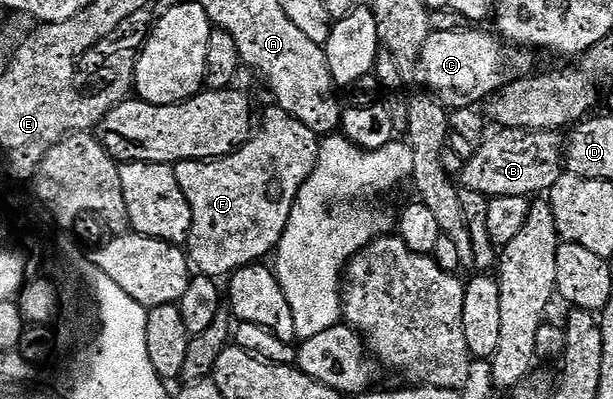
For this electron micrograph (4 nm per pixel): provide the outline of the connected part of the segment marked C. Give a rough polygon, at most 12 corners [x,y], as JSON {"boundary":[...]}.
{"boundary":[[431,31],[422,76],[447,109],[523,75],[525,51],[493,31]]}

